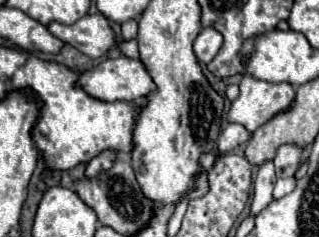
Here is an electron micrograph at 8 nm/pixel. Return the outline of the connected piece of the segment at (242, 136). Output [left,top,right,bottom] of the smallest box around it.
[217,123,249,155]

